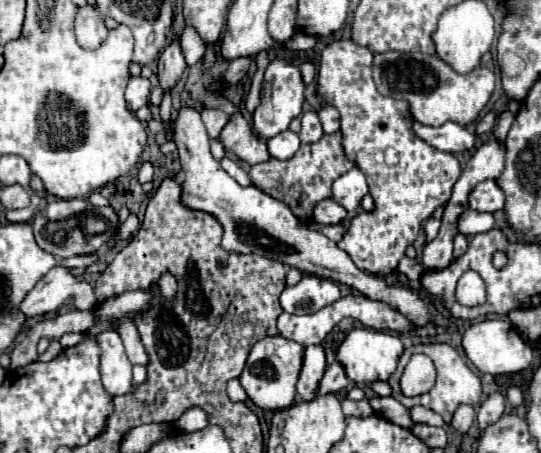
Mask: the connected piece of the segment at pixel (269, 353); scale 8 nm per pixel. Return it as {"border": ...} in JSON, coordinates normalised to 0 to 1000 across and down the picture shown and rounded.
{"border":[[[518,740],[488,744],[466,766],[455,810],[444,828],[444,845],[458,868],[462,885],[481,903],[495,903],[495,907],[529,903],[543,890],[555,810],[558,810],[558,762],[551,762],[547,753],[525,748]]]}

